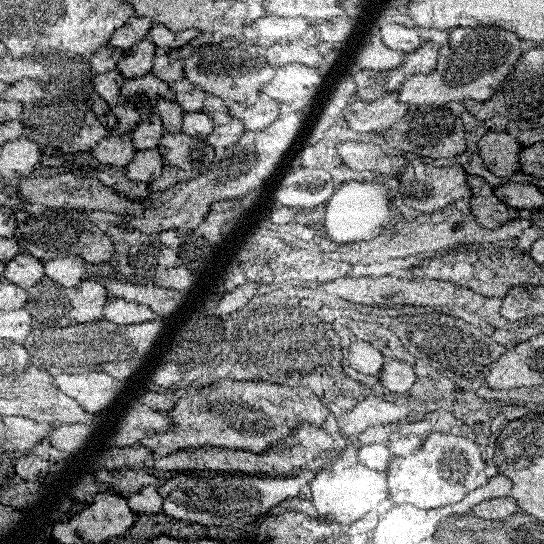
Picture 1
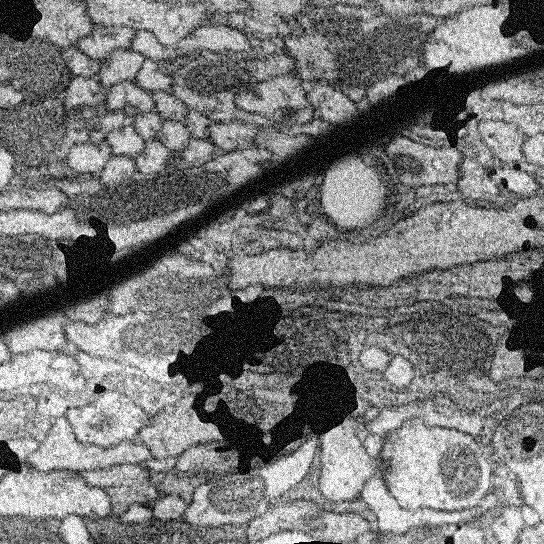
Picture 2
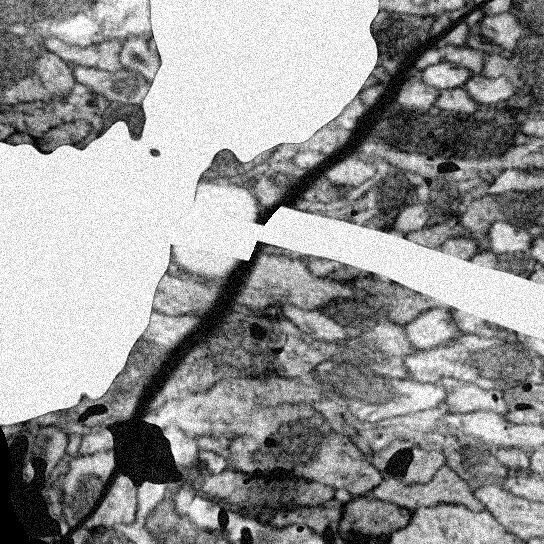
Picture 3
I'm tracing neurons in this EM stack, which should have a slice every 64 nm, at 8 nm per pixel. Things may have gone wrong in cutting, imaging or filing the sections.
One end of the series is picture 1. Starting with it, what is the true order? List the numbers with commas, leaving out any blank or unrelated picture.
1, 2, 3

